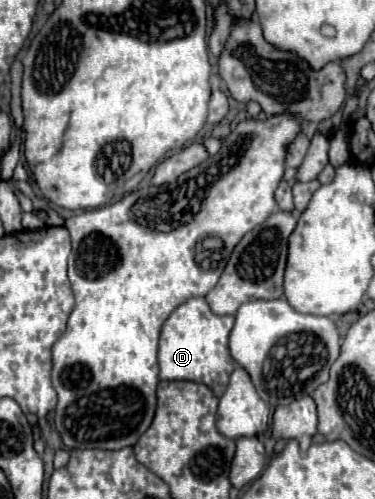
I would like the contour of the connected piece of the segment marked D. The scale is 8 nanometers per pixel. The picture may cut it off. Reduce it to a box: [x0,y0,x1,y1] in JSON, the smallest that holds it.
[160,297,236,397]

